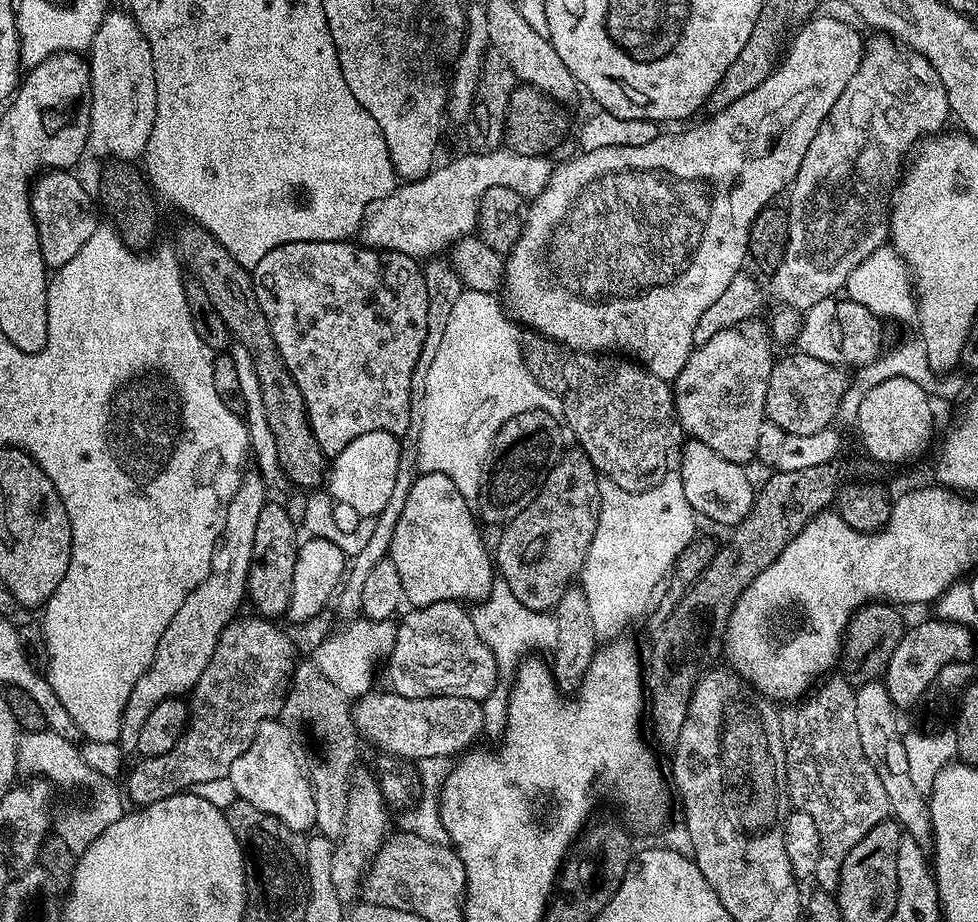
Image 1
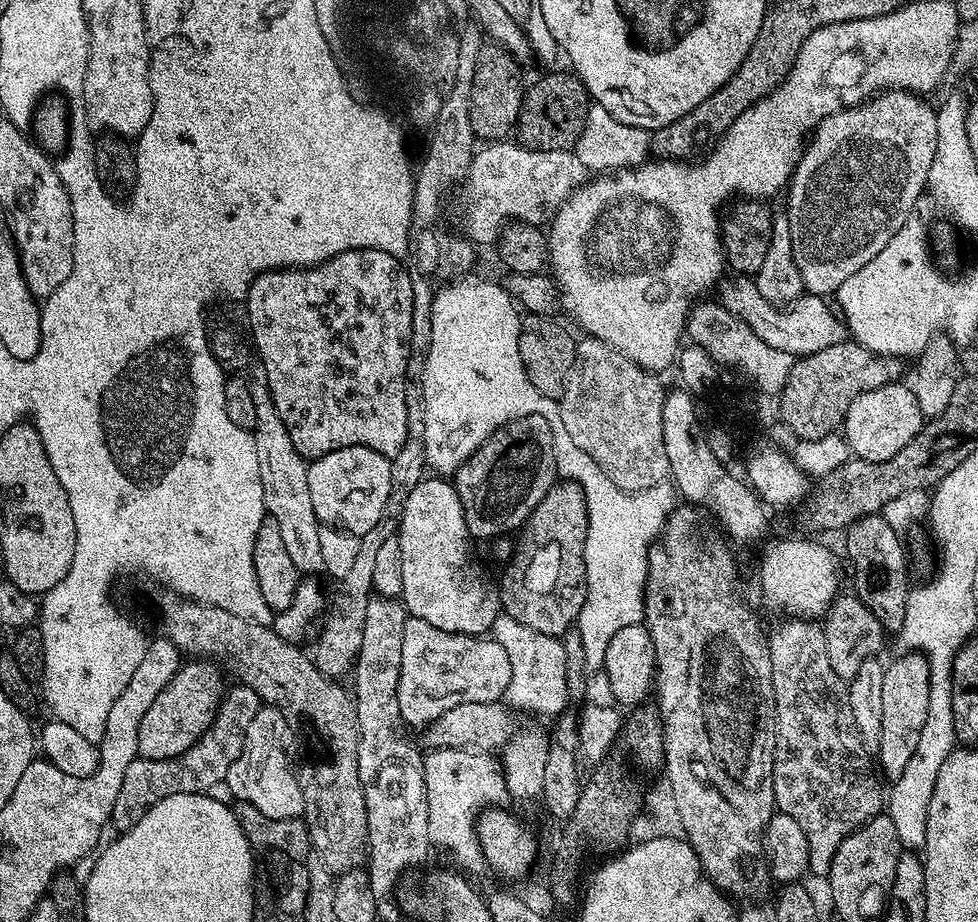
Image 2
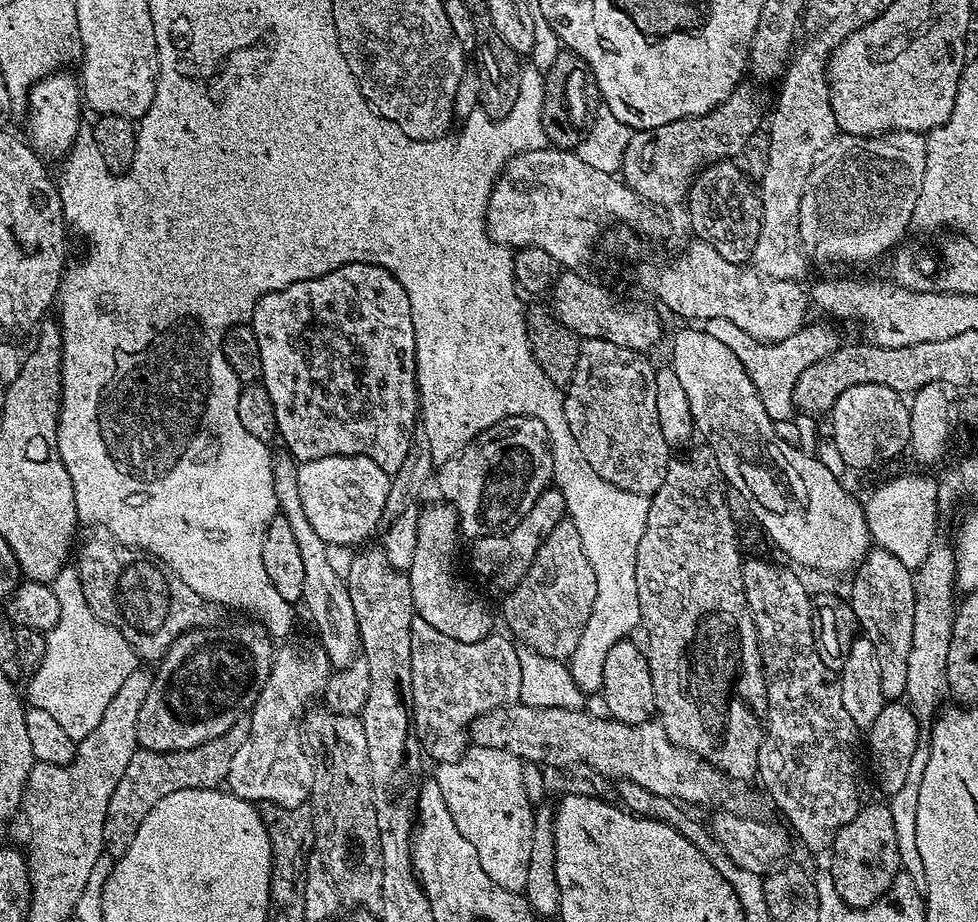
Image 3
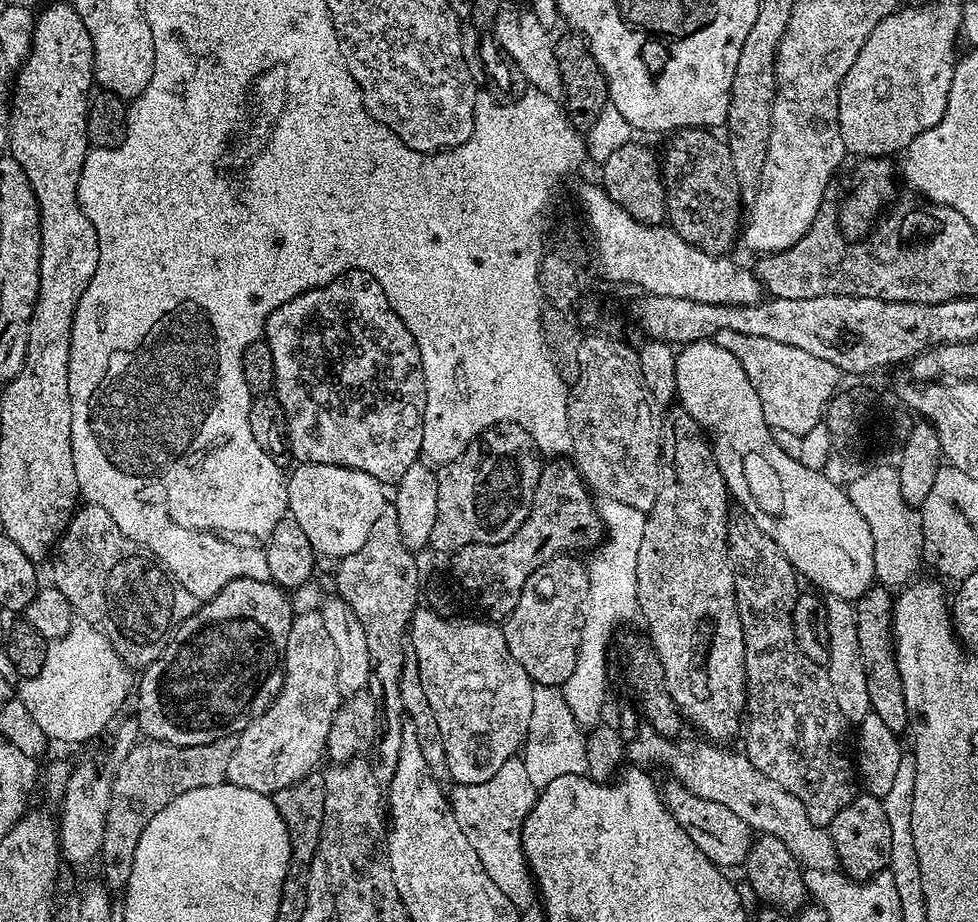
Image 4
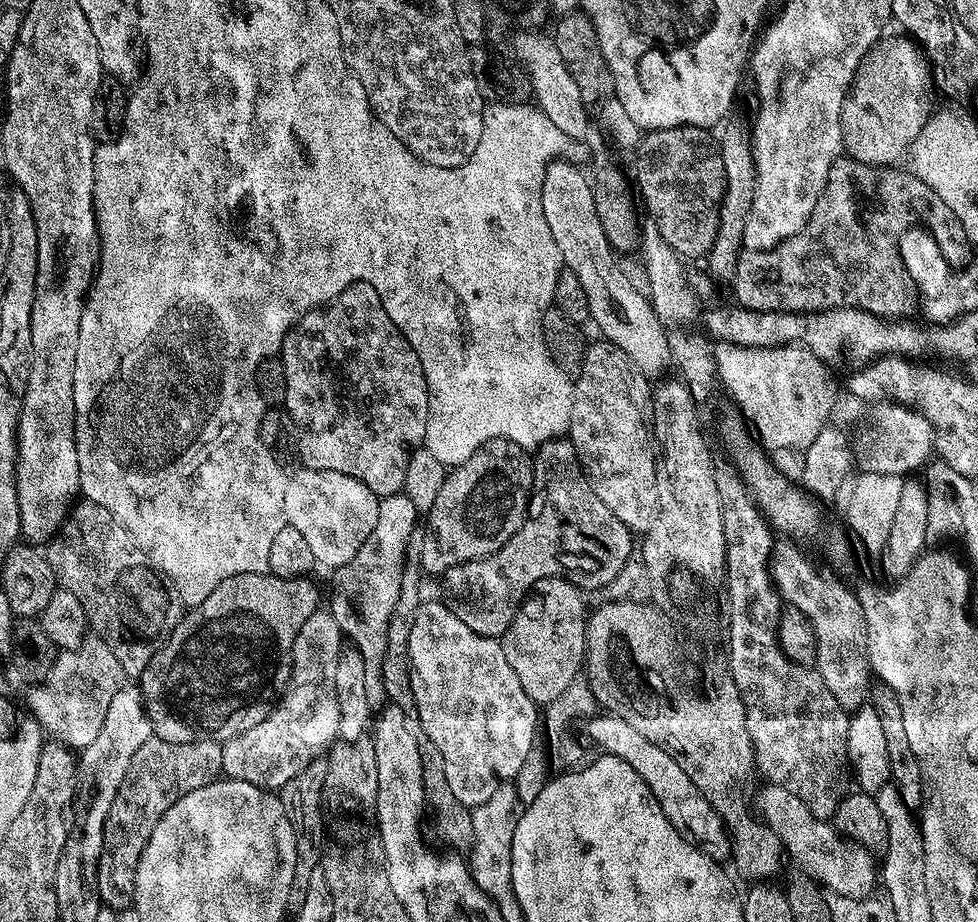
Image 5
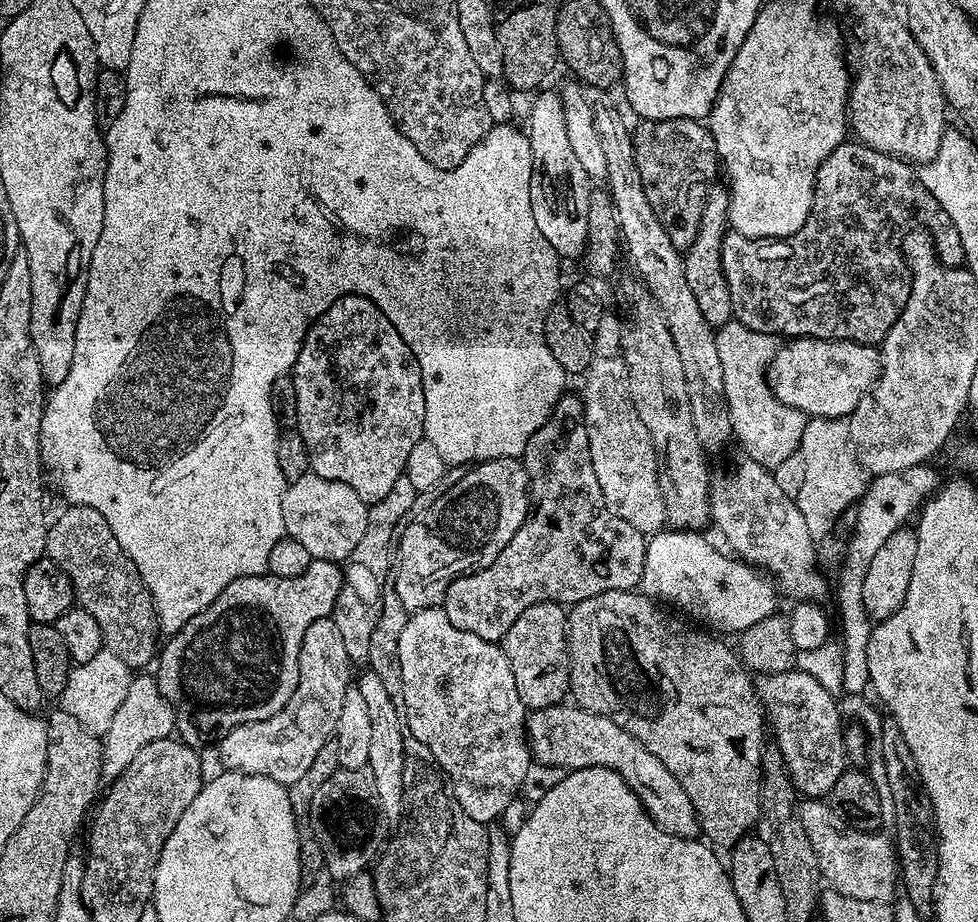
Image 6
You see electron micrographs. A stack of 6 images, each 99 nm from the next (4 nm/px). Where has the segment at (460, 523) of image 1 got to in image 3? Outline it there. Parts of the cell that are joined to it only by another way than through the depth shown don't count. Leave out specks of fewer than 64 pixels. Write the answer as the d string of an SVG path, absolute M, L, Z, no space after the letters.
M439 503L428 504L418 512L418 546L414 562L406 573L412 591L412 606L415 615L430 622L434 630L442 630L446 638L478 642L493 631L492 612L456 569L456 551L462 541L460 519L451 504Z

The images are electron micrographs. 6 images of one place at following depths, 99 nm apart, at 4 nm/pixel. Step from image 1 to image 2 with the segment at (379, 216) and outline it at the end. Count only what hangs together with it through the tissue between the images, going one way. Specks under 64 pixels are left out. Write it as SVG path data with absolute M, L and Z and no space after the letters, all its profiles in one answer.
M488 142L473 155L466 185L468 184L468 205L464 208L464 224L468 227L467 239L473 245L495 245L499 241L500 233L504 231L506 222L519 222L522 224L547 225L552 221L560 205L589 179L588 169L578 162L575 151L569 150L534 150L525 148L519 142Z

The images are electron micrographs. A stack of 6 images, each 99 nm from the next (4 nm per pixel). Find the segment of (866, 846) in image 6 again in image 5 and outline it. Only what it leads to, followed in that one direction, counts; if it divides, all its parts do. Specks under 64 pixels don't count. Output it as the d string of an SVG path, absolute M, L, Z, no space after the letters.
M765 784L755 804L758 815L770 826L770 830L774 830L774 834L778 834L791 863L793 860L803 875L812 877L817 884L836 894L860 894L863 888L872 888L875 884L877 887L878 864L872 861L875 860L873 853L859 848L851 840L845 840L829 821L819 820L810 814L806 802L790 794L790 790L780 784Z

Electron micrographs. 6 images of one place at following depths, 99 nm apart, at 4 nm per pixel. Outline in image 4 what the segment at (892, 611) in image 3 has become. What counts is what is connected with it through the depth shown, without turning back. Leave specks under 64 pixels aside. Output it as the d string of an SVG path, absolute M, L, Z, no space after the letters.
M873 586L855 601L854 607L858 618L858 646L864 659L864 669L868 675L871 715L880 718L892 732L903 734L909 731L910 725L906 710L906 694L902 690L902 678L898 674L894 651L893 603L893 593L887 587Z

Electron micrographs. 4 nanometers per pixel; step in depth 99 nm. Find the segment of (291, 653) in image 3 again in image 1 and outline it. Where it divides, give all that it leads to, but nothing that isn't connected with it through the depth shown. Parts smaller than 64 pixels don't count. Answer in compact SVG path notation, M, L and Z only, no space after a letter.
M279 719L268 720L256 731L246 754L242 754L242 758L238 758L234 766L230 766L226 780L227 783L232 783L239 799L278 818L290 830L304 834L316 823L312 784L298 759L292 735Z

